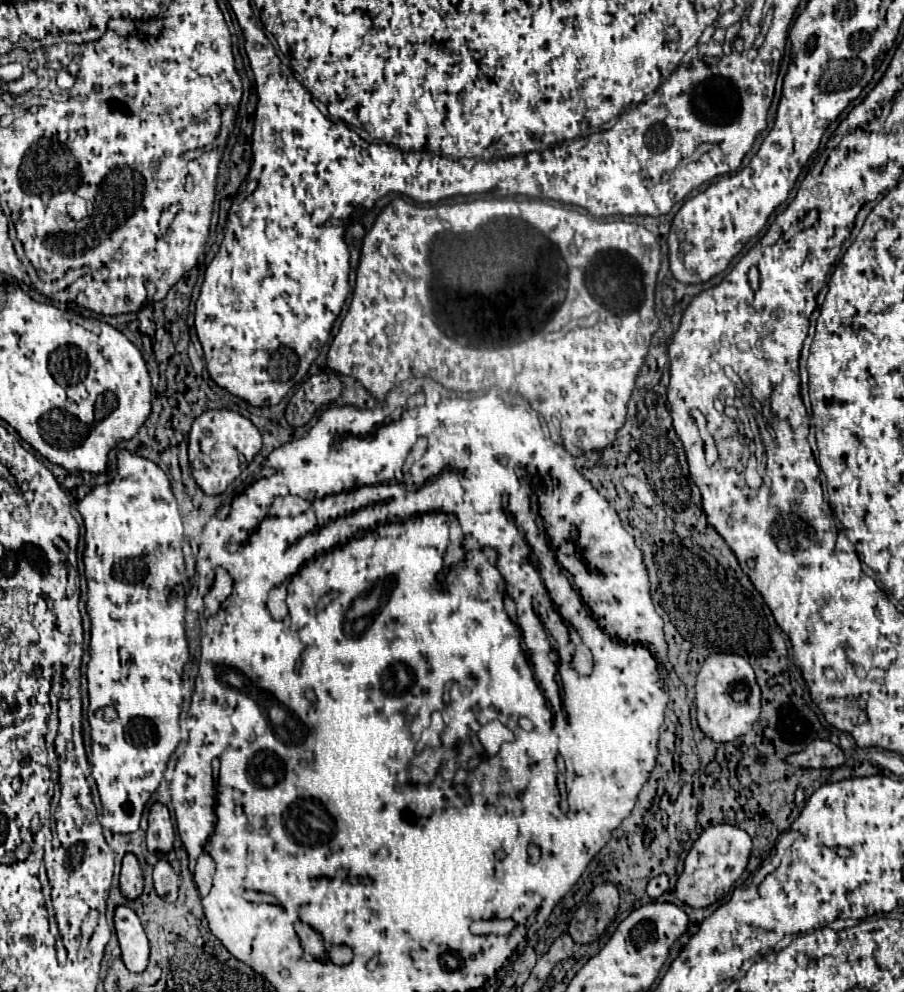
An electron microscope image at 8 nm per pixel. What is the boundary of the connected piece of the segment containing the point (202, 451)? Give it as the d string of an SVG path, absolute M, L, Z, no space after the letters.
M207 410L189 432L189 464L199 488L209 494L223 494L227 486L243 472L261 450L261 434L253 422L233 410Z

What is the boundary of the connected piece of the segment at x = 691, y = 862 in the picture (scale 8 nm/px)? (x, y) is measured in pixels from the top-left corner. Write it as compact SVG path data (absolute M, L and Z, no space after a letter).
M729 824L705 828L699 834L699 838L693 842L685 858L685 868L677 880L675 896L691 908L707 908L715 904L719 890L729 892L733 884L741 878L741 874L745 872L749 854L751 854L751 838L745 830Z

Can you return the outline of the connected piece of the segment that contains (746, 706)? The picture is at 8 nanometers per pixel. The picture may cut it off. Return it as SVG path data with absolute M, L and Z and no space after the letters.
M711 654L697 674L695 686L697 724L705 736L715 742L731 742L747 734L761 710L761 690L755 682L753 668L741 656Z

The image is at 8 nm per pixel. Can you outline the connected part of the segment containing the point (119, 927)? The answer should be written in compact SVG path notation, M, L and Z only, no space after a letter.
M119 906L115 910L115 932L127 970L135 974L143 972L149 964L149 940L137 914L131 908Z

